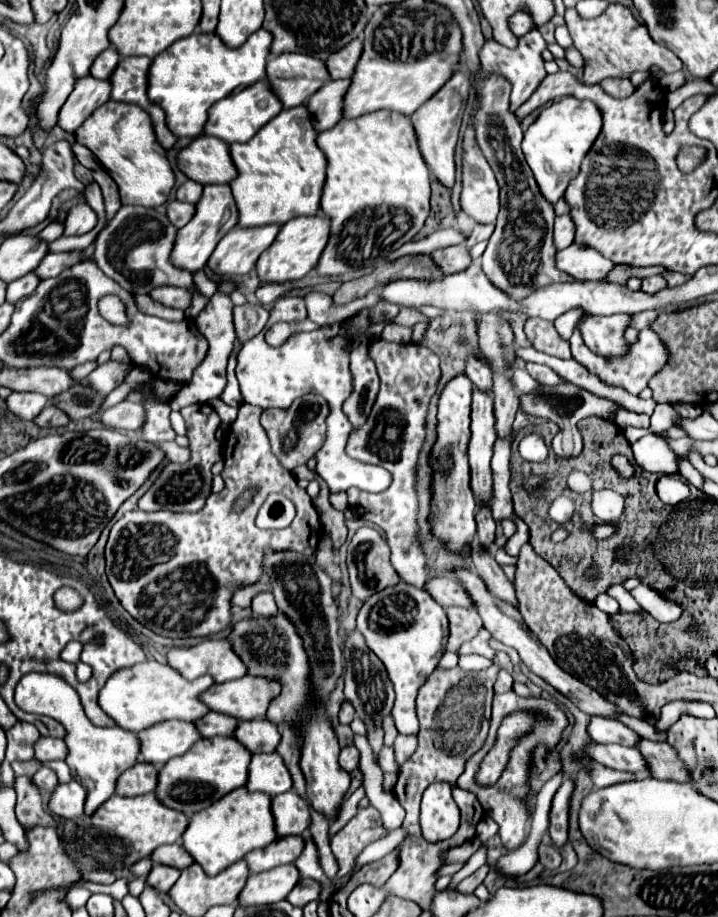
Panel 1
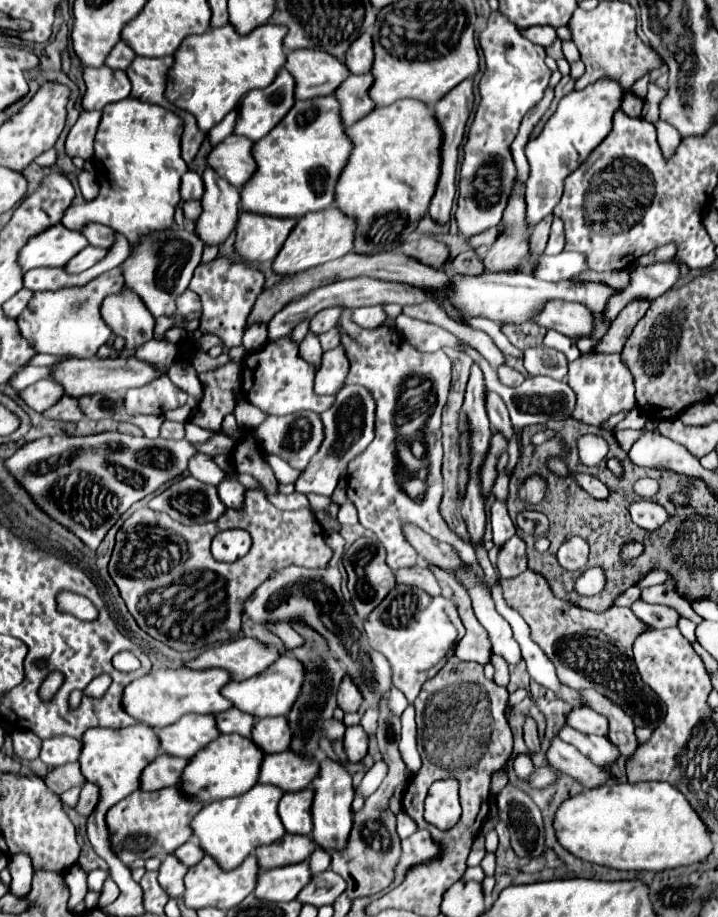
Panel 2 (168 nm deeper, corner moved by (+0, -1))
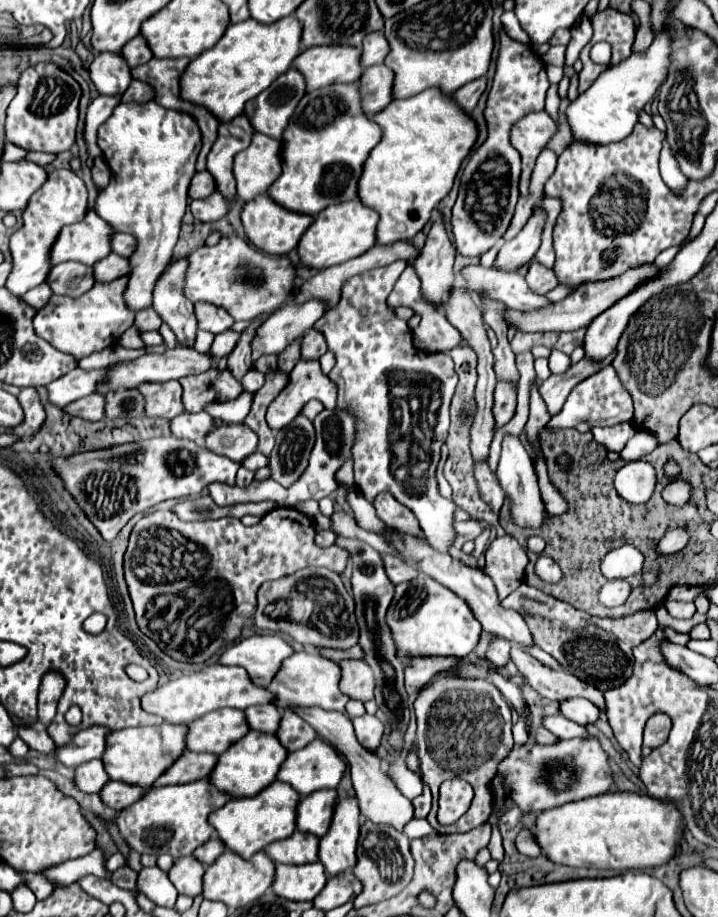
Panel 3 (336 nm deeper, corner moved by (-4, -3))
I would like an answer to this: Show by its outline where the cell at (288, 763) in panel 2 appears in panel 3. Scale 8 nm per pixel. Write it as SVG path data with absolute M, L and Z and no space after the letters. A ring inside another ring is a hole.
M314 739L300 751L288 755L278 771L278 779L296 787L302 795L310 795L320 789L338 787L346 763L340 753L324 739Z

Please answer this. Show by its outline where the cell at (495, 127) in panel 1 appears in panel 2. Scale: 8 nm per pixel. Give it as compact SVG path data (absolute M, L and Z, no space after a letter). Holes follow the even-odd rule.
M518 179L514 181L514 189L508 197L508 205L504 209L502 217L502 233L494 241L494 245L488 249L488 255L484 257L484 267L494 273L510 273L510 271L520 271L520 273L534 273L536 263L528 261L530 255L530 225L526 219L526 199L524 199L526 185L520 183Z

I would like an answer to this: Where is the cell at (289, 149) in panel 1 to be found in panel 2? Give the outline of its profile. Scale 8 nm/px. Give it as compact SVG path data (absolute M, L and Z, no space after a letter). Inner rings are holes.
M334 95L328 97L314 97L308 101L296 101L292 107L292 113L264 137L264 141L258 141L252 145L252 157L256 161L256 171L246 181L246 185L240 189L242 195L242 209L258 215L272 215L272 217L292 217L300 219L302 215L310 211L322 211L334 205L334 185L336 179L346 165L346 159L350 155L350 141L344 137L344 127L340 121L340 109Z

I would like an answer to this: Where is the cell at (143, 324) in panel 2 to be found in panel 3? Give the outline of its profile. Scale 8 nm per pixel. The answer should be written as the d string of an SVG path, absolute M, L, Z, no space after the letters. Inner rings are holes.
M156 101L144 103L144 105L124 105L120 103L114 113L104 121L104 125L98 127L98 147L102 149L110 171L112 179L106 189L96 199L96 213L110 223L116 231L124 233L134 233L138 239L138 249L134 257L130 257L132 263L132 275L130 283L126 289L126 303L132 307L132 311L140 311L148 305L152 305L152 289L156 285L156 279L160 277L160 271L166 269L170 263L174 245L178 241L180 233L180 221L184 217L186 205L188 205L188 185L192 175L196 173L196 157L200 153L200 129L196 121L192 121L192 115L184 111L174 111L158 105Z

